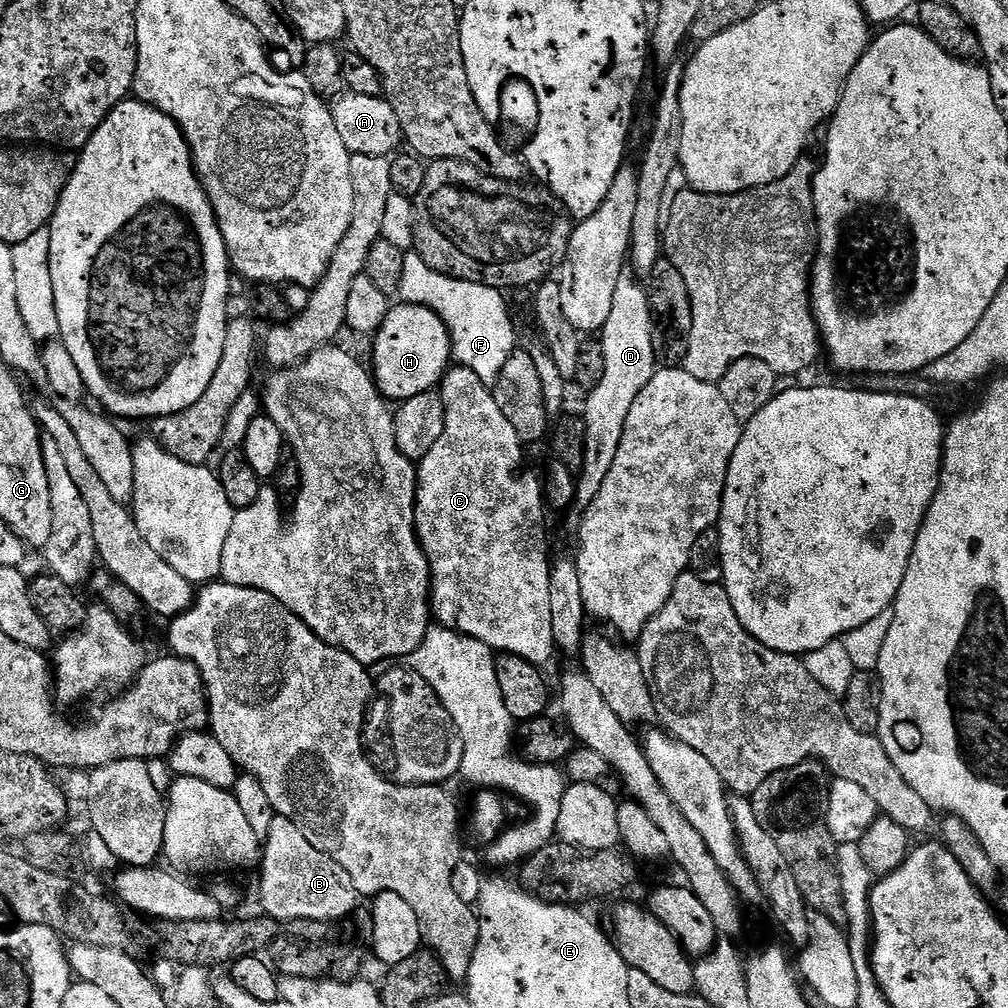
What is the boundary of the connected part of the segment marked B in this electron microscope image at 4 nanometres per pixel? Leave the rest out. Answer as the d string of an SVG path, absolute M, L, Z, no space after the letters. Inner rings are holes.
M285 816L270 822L270 830L262 840L260 872L260 904L263 915L281 922L293 920L327 920L335 922L357 911L358 893L350 874L322 850L314 850L306 834Z

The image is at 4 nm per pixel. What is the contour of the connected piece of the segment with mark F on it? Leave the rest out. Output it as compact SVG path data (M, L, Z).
M415 254L404 257L399 299L434 310L448 328L453 361L461 368L474 370L474 374L489 386L495 385L498 374L502 374L502 366L506 366L506 358L518 348L516 324L504 296L501 289L438 274L438 270L430 270L430 266Z

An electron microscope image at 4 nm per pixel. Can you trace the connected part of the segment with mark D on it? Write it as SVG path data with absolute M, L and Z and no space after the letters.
M625 274L618 278L610 318L606 318L606 326L602 329L599 342L604 347L606 370L598 386L587 393L588 401L582 409L586 426L586 454L582 462L582 470L576 478L574 497L575 511L580 514L590 506L590 502L594 502L594 498L598 498L598 490L602 490L602 482L606 482L606 474L610 474L610 466L614 466L618 446L622 446L622 430L626 430L626 414L630 414L630 406L634 406L634 398L642 394L646 382L650 382L650 378L658 370L654 358L648 293L645 285L635 275Z

